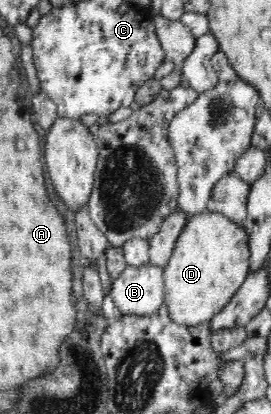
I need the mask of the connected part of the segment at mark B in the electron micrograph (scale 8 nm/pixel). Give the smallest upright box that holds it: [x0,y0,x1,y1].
[110,261,164,316]

